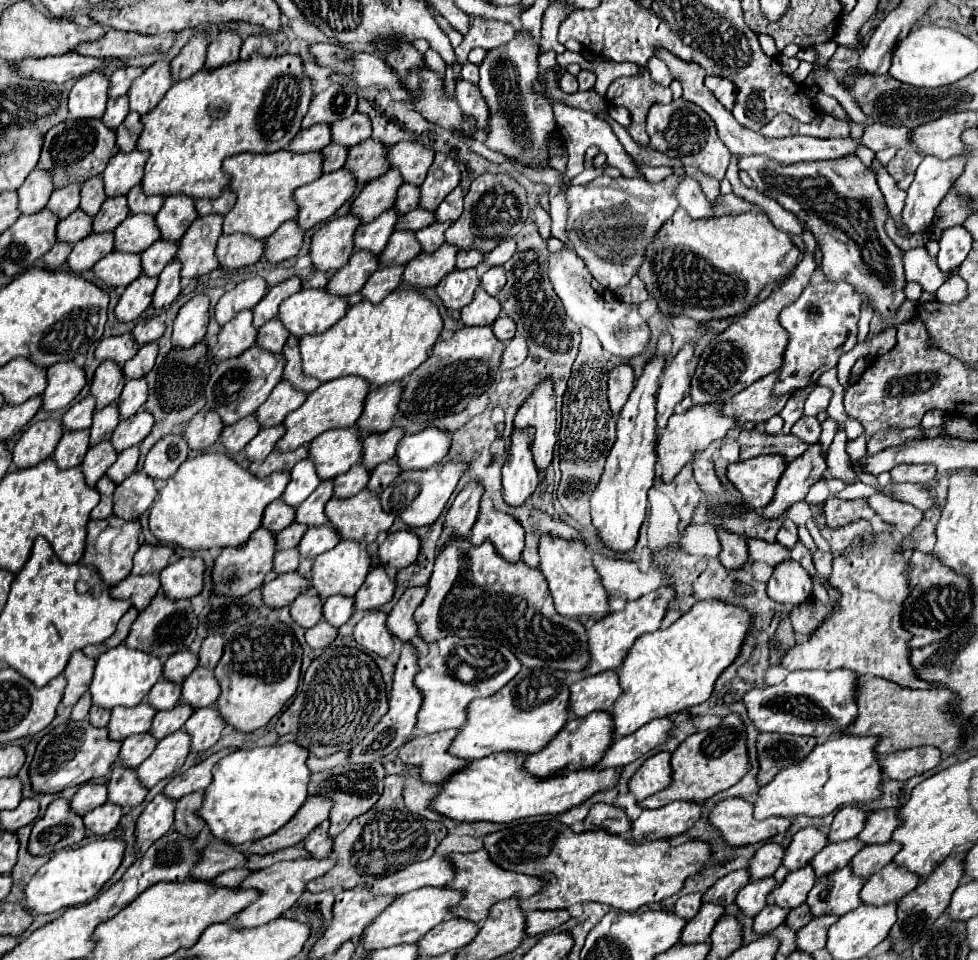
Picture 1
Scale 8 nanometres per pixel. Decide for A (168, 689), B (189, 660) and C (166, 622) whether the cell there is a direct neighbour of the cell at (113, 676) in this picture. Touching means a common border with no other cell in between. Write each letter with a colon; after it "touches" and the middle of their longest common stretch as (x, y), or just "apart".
A: touches (151, 688)
B: touches (162, 670)
C: touches (144, 652)

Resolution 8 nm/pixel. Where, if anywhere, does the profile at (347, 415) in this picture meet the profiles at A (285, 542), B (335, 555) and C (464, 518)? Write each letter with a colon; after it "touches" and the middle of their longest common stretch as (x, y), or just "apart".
A: apart
B: apart
C: apart

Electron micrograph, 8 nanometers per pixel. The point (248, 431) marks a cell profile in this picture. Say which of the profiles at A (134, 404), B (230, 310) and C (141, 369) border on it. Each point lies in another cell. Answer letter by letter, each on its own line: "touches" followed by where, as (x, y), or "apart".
A: apart
B: apart
C: apart

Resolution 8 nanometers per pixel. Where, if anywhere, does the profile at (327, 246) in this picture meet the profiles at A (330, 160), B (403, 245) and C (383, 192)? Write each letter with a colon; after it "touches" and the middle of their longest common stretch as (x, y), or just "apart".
A: apart
B: apart
C: touches (355, 217)

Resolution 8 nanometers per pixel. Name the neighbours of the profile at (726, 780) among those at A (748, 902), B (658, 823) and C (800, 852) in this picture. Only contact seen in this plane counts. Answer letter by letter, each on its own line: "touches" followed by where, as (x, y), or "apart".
A: apart
B: touches (674, 801)
C: apart

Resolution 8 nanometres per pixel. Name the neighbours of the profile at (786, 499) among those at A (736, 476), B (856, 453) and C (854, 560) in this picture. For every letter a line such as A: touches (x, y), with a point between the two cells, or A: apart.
A: touches (776, 488)
B: apart
C: apart

